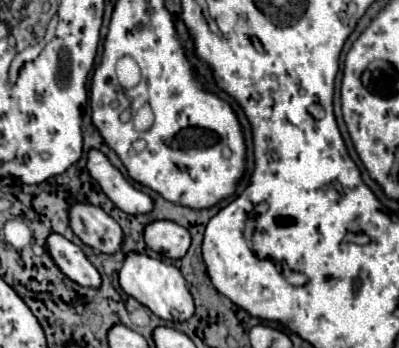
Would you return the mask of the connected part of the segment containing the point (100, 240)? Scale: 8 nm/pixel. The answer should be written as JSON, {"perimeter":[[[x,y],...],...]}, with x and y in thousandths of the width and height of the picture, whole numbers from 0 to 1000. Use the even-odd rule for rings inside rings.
{"perimeter":[[[185,583],[170,606],[175,652],[201,693],[246,727],[291,727],[306,698],[301,647],[226,583]]]}

